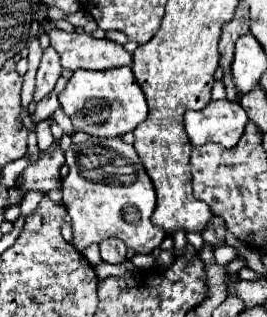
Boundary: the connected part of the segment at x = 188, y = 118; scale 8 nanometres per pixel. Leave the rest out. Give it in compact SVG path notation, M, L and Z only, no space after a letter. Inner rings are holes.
M211 101L201 111L185 113L185 129L195 147L205 143L219 143L235 147L247 125L245 109L235 101Z

